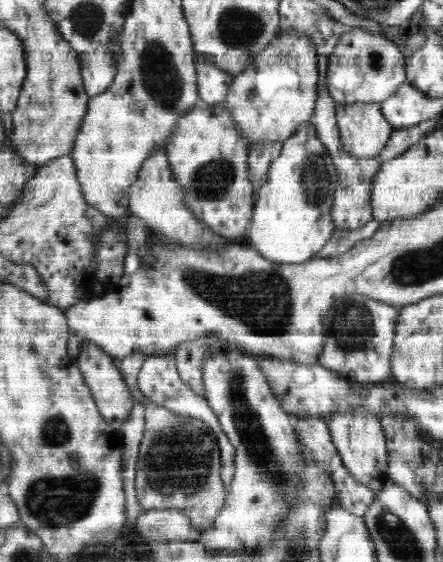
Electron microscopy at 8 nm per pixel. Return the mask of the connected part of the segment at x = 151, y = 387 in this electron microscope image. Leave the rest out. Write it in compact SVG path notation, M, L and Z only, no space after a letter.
M175 353L173 354L161 354L146 356L142 361L142 366L138 375L139 390L143 392L143 395L151 400L151 402L157 405L163 406L167 410L171 410L179 415L187 415L203 420L207 425L211 426L211 430L215 432L217 436L217 443L221 452L221 478L222 483L226 485L228 489L232 483L232 479L235 474L234 456L235 448L229 441L229 438L223 432L219 420L217 420L217 414L213 412L213 408L209 406L209 402L204 396L197 395L191 386L187 382L183 382L179 372L177 371L177 363L175 362Z

